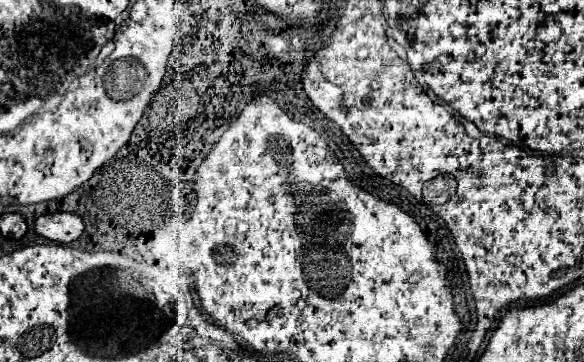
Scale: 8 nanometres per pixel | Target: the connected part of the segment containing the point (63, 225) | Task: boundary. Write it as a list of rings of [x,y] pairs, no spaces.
[[[56,212],[56,214],[44,214],[36,220],[36,234],[56,244],[70,244],[78,240],[82,232],[84,224],[78,214]]]

